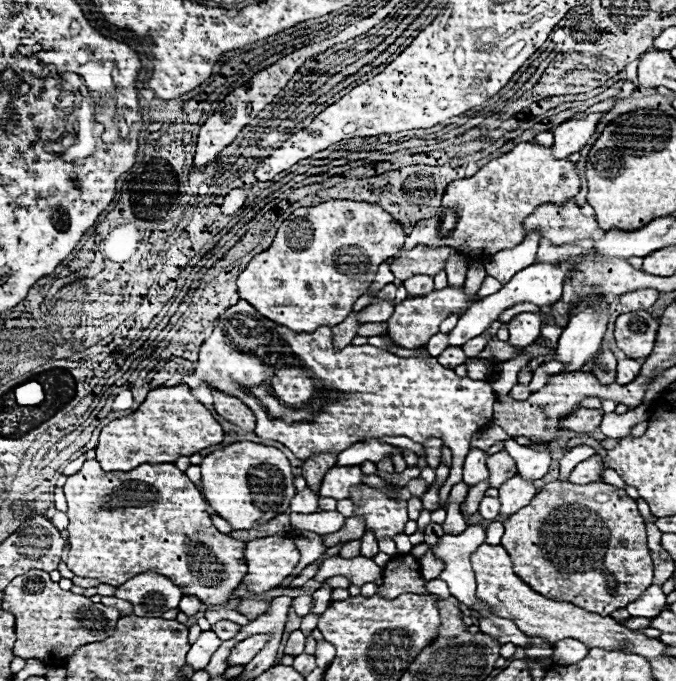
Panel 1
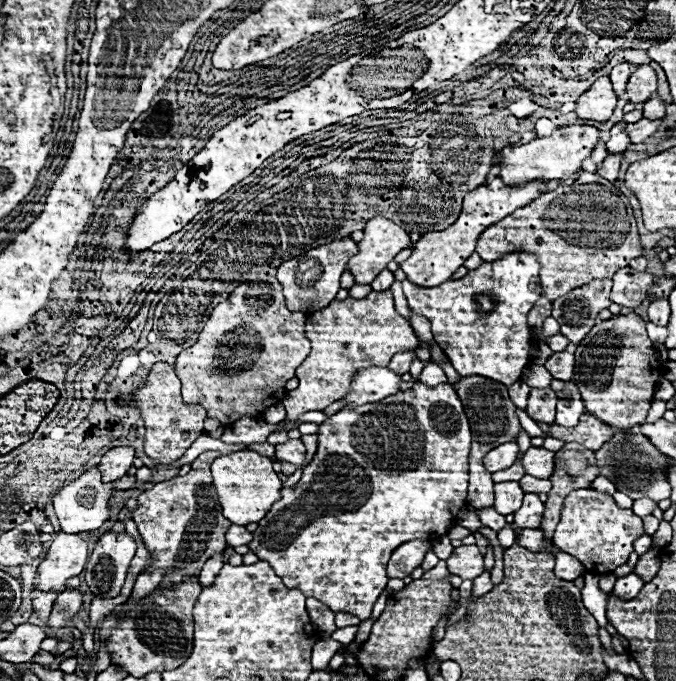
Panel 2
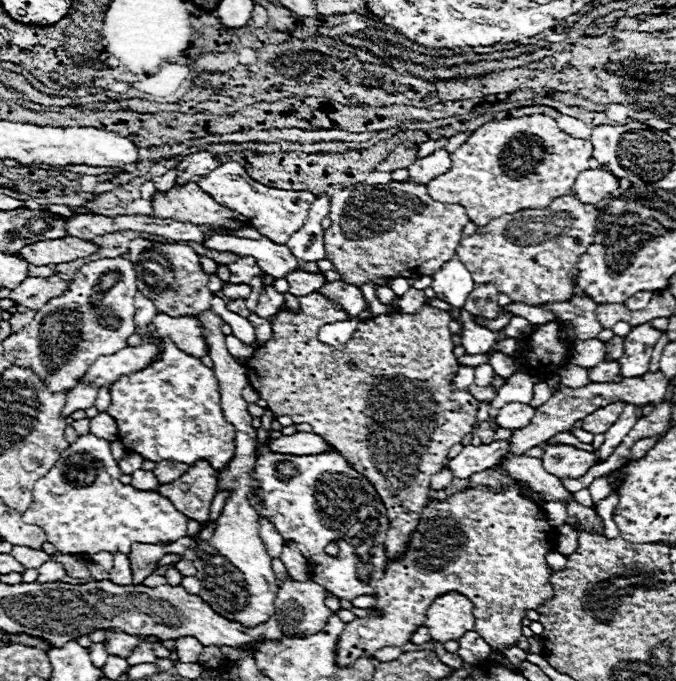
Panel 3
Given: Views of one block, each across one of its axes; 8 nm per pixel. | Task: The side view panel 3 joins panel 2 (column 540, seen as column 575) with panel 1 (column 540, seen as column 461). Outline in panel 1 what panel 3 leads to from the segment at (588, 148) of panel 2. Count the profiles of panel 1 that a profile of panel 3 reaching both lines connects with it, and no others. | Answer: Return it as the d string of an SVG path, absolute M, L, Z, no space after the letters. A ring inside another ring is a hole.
M534 142L518 144L500 158L490 160L472 178L454 180L442 198L442 206L434 218L414 226L412 236L406 236L402 250L412 246L452 246L476 256L490 256L506 248L514 248L524 240L522 220L546 202L566 202L580 190L576 164L570 160L552 158L552 150Z

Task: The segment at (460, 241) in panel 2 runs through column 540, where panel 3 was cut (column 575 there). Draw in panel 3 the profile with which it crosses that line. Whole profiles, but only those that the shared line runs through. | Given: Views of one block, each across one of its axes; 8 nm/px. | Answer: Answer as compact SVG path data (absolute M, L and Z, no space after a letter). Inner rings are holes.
M602 168L584 170L578 174L574 184L574 194L584 204L598 204L604 196L614 192L618 188L618 178Z

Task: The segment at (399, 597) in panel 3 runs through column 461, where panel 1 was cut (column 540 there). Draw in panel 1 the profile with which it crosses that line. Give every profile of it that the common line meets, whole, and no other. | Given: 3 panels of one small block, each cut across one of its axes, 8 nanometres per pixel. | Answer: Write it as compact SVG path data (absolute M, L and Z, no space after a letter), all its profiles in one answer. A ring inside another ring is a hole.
M550 482L546 484L536 496L534 500L530 502L530 506L524 506L522 510L518 510L518 514L512 514L510 518L506 518L504 522L504 536L502 536L502 546L508 550L510 558L512 558L512 564L514 564L514 572L532 588L536 590L538 594L550 598L550 600L566 600L574 606L580 606L588 612L596 612L596 614L612 614L614 610L620 610L620 608L626 608L630 602L638 600L646 590L648 586L652 584L652 572L654 572L654 566L652 566L652 558L650 558L650 550L646 546L646 526L644 526L644 520L636 508L636 500L632 500L622 488L616 488L616 486L610 486L610 484L602 484L602 482L594 482L594 484L572 484L572 482Z

